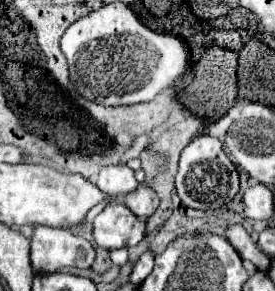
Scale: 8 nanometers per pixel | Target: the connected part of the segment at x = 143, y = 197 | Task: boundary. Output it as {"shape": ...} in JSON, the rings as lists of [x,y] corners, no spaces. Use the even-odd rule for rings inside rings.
{"shape":[[[139,184],[133,192],[125,194],[125,204],[131,212],[135,212],[139,218],[147,220],[159,206],[159,196],[153,188]]]}

